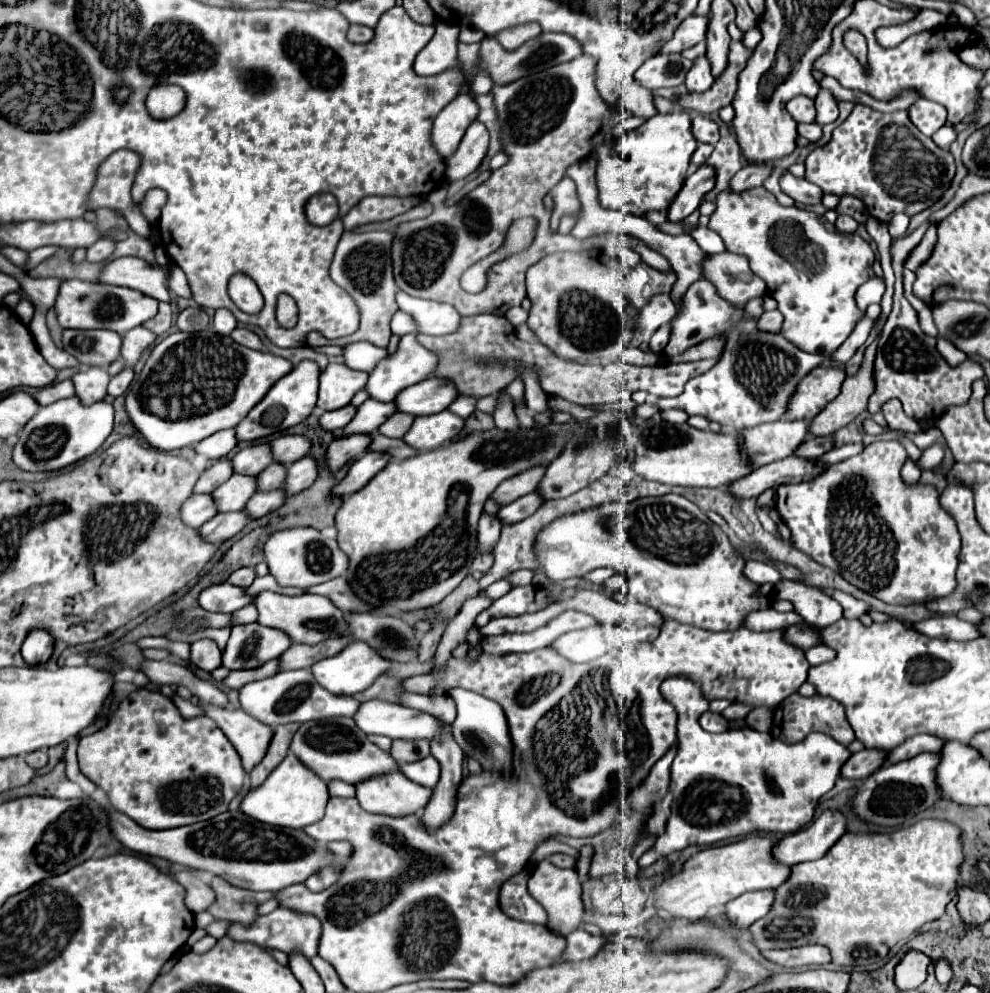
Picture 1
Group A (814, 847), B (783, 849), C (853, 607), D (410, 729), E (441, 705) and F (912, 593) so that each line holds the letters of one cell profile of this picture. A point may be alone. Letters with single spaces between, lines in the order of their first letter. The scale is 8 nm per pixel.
A B
C
D
E
F

